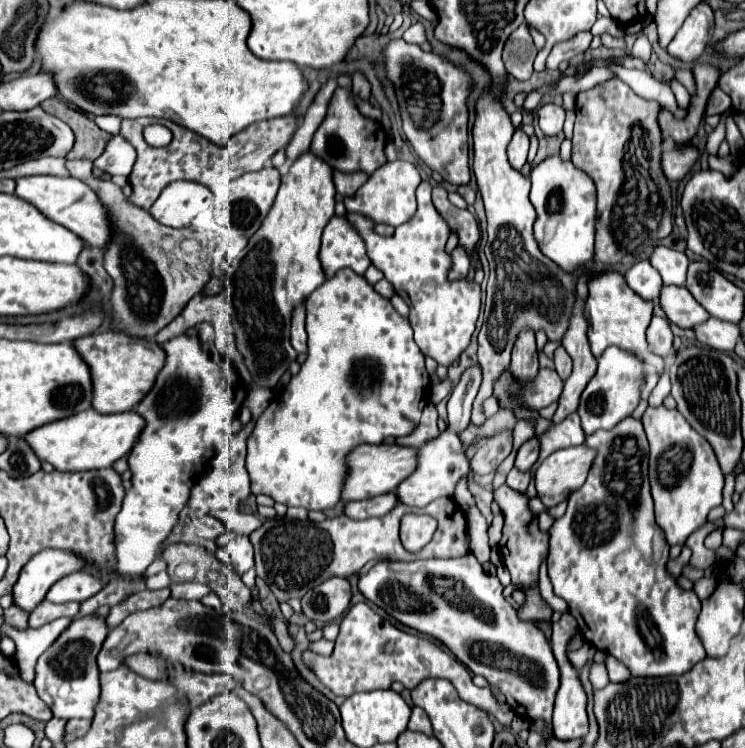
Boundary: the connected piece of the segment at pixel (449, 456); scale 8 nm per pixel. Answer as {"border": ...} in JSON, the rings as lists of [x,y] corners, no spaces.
{"border":[[[448,424],[448,432],[444,432],[442,436],[438,436],[432,442],[426,442],[420,448],[420,458],[418,458],[418,468],[416,472],[406,478],[396,494],[400,498],[400,502],[408,504],[408,506],[416,506],[416,508],[424,508],[428,506],[432,500],[436,498],[452,498],[456,484],[460,482],[460,478],[466,478],[470,474],[470,460],[466,458],[466,450],[458,438],[460,432],[454,432],[456,428]]]}

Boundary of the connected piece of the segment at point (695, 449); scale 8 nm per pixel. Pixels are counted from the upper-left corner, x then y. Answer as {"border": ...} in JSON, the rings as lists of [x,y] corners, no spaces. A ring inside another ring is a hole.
{"border":[[[664,406],[648,408],[642,424],[650,442],[650,486],[656,522],[664,530],[670,546],[684,546],[688,536],[708,522],[708,512],[722,504],[724,476],[716,464],[712,446],[690,428],[678,410]]]}

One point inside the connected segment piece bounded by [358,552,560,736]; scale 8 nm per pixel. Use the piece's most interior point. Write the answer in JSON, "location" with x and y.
{"location":[453,599]}

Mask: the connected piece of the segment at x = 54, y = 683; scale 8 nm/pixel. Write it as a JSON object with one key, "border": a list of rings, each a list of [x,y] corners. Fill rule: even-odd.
{"border":[[[78,616],[72,626],[38,658],[34,686],[56,718],[90,718],[100,700],[100,672],[96,656],[108,634],[104,618]]]}

